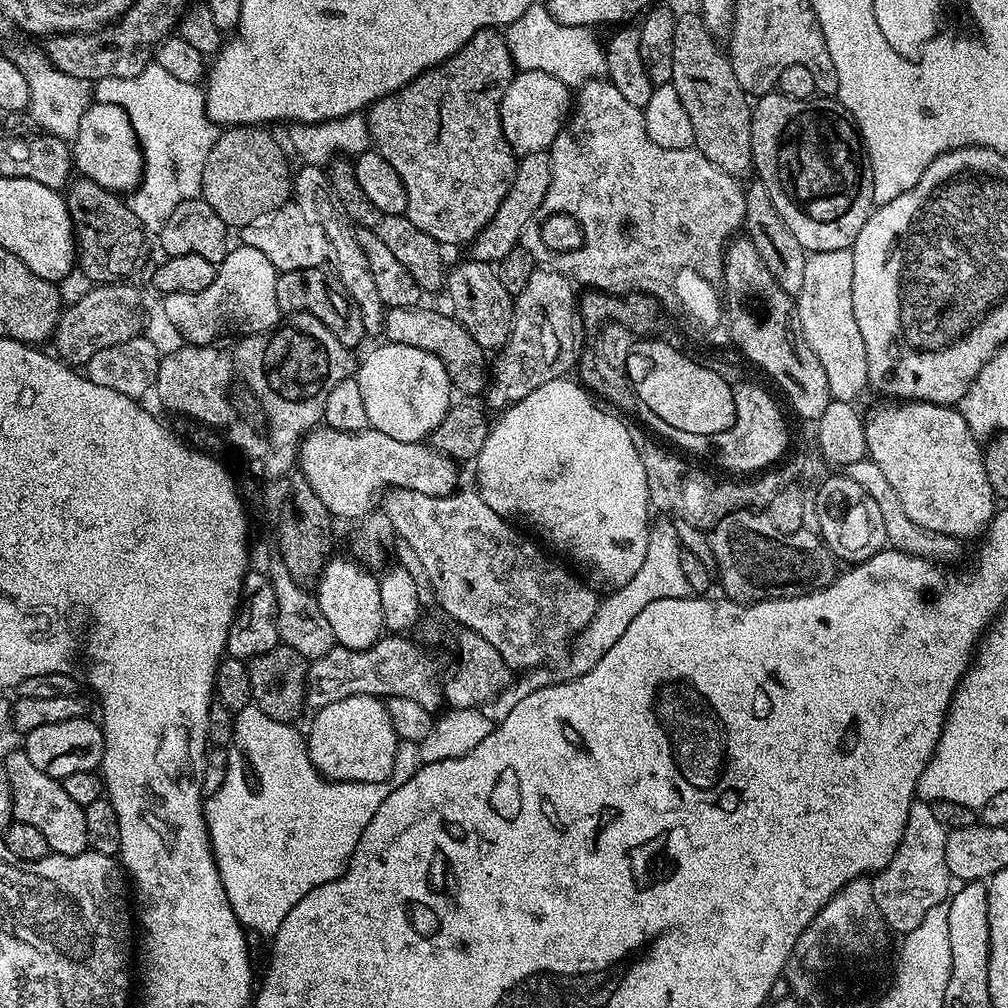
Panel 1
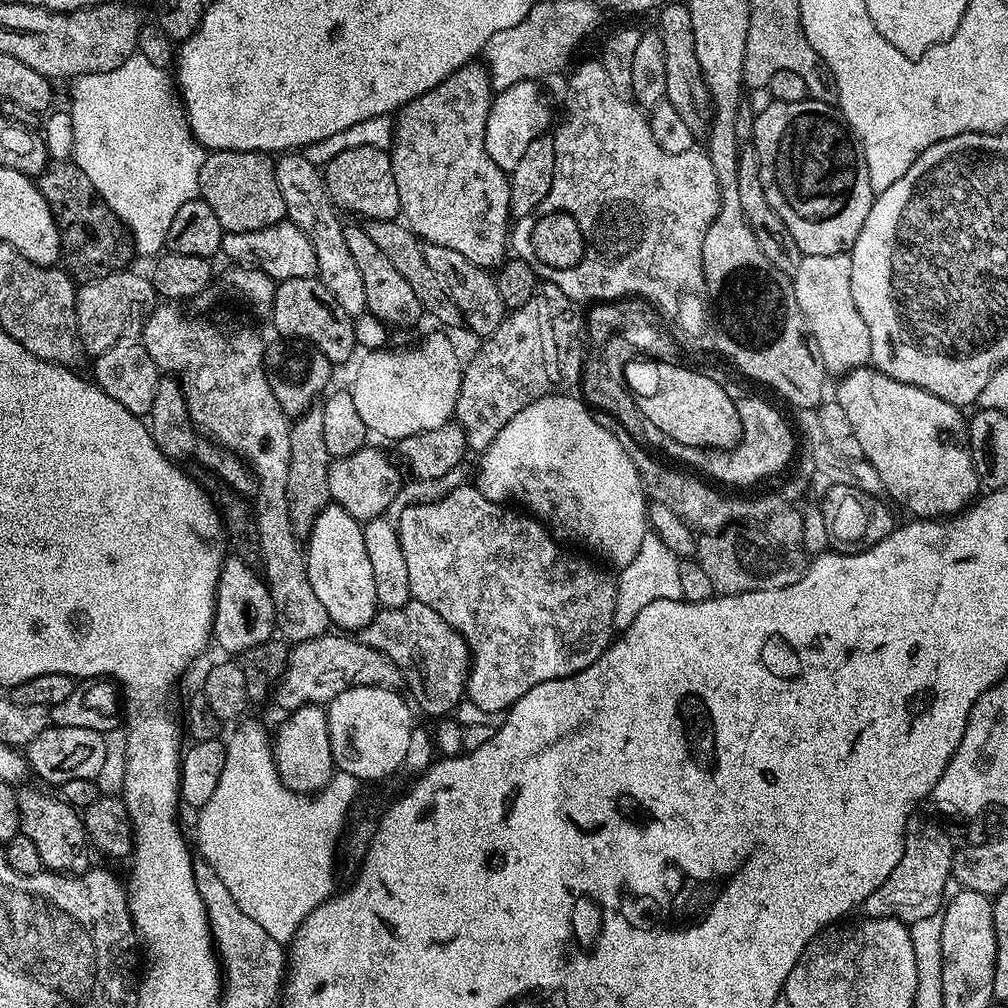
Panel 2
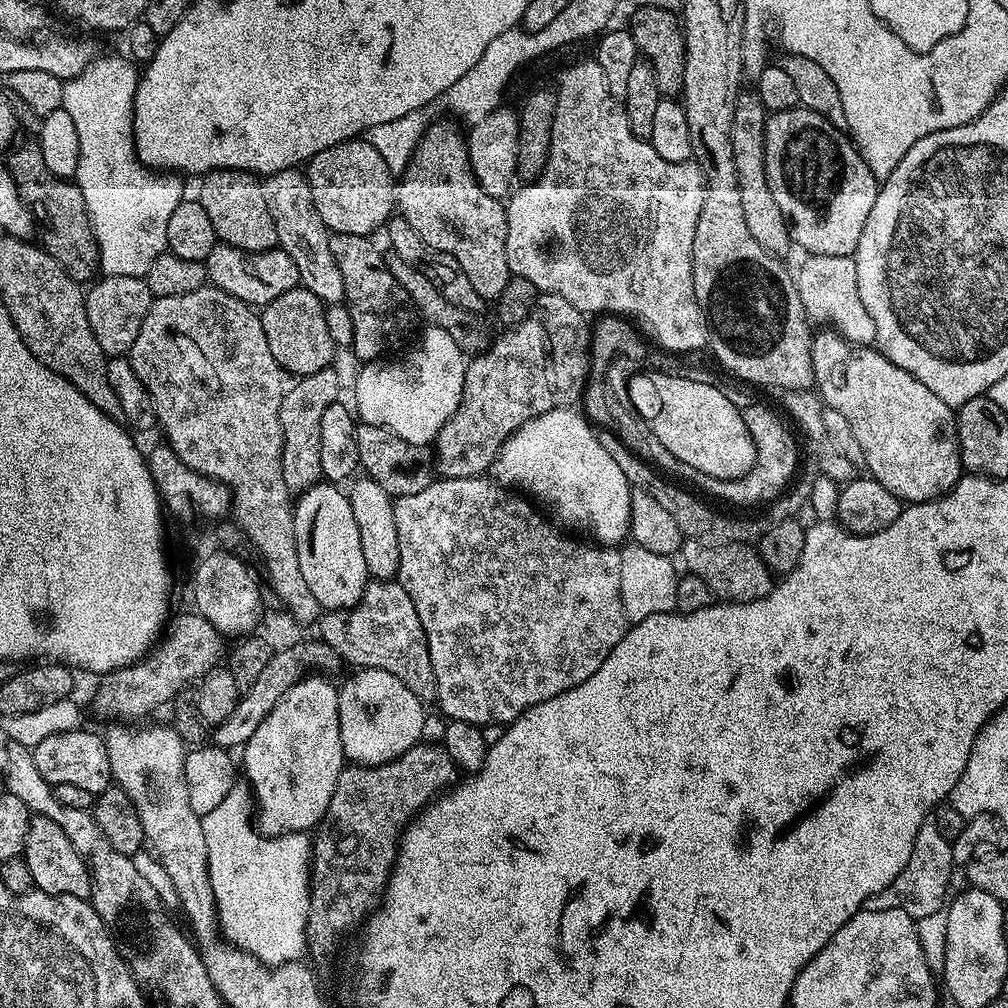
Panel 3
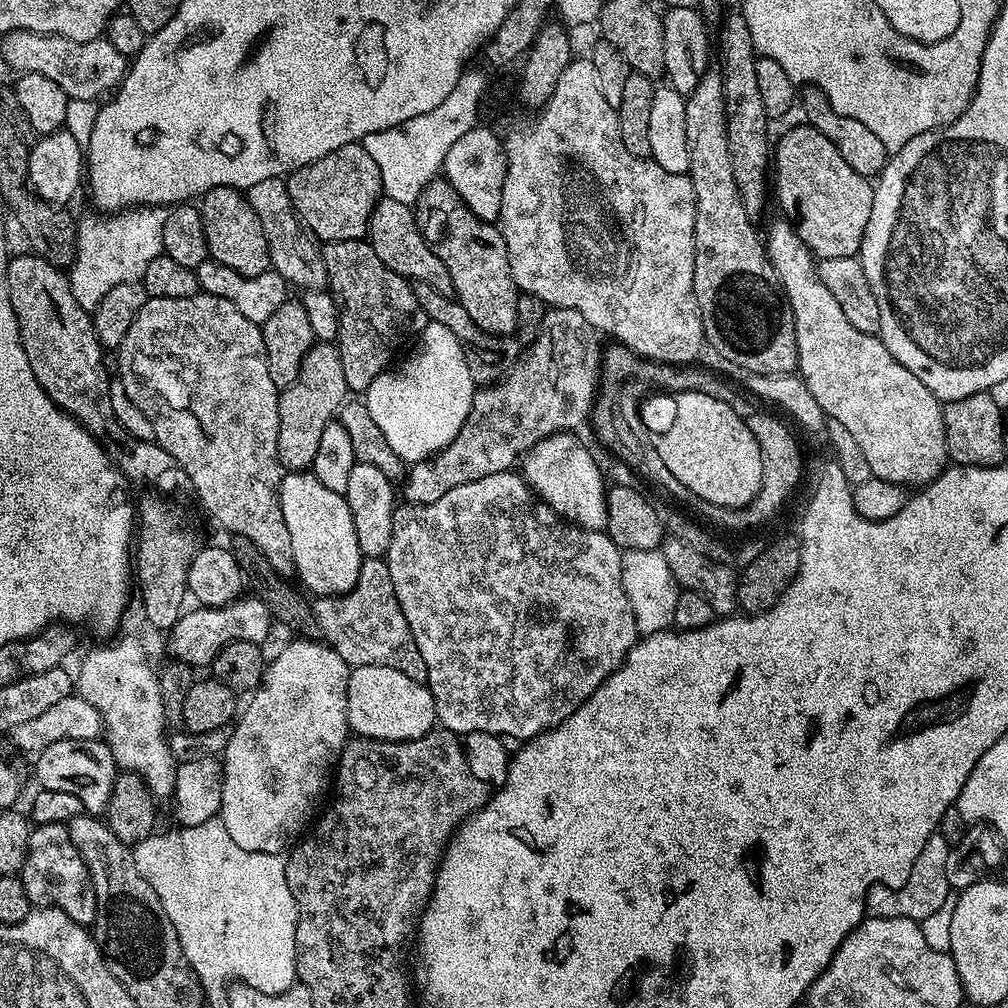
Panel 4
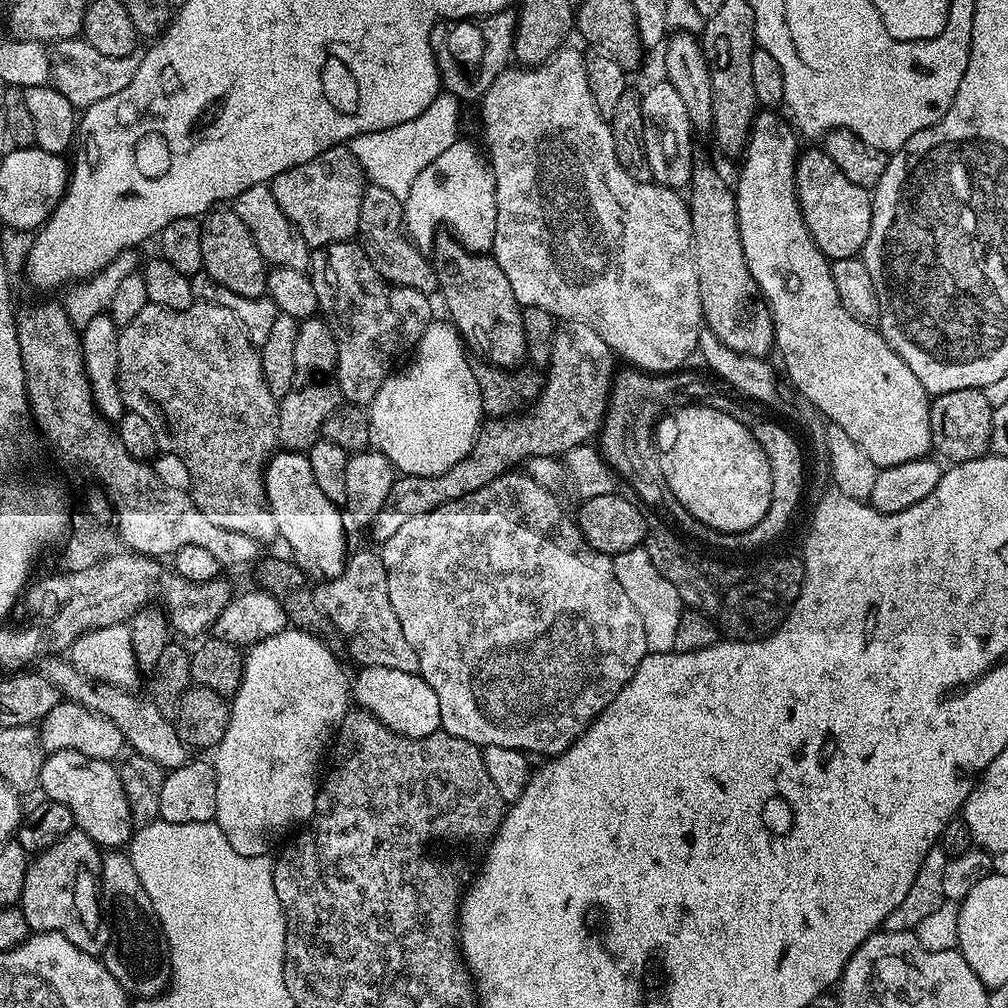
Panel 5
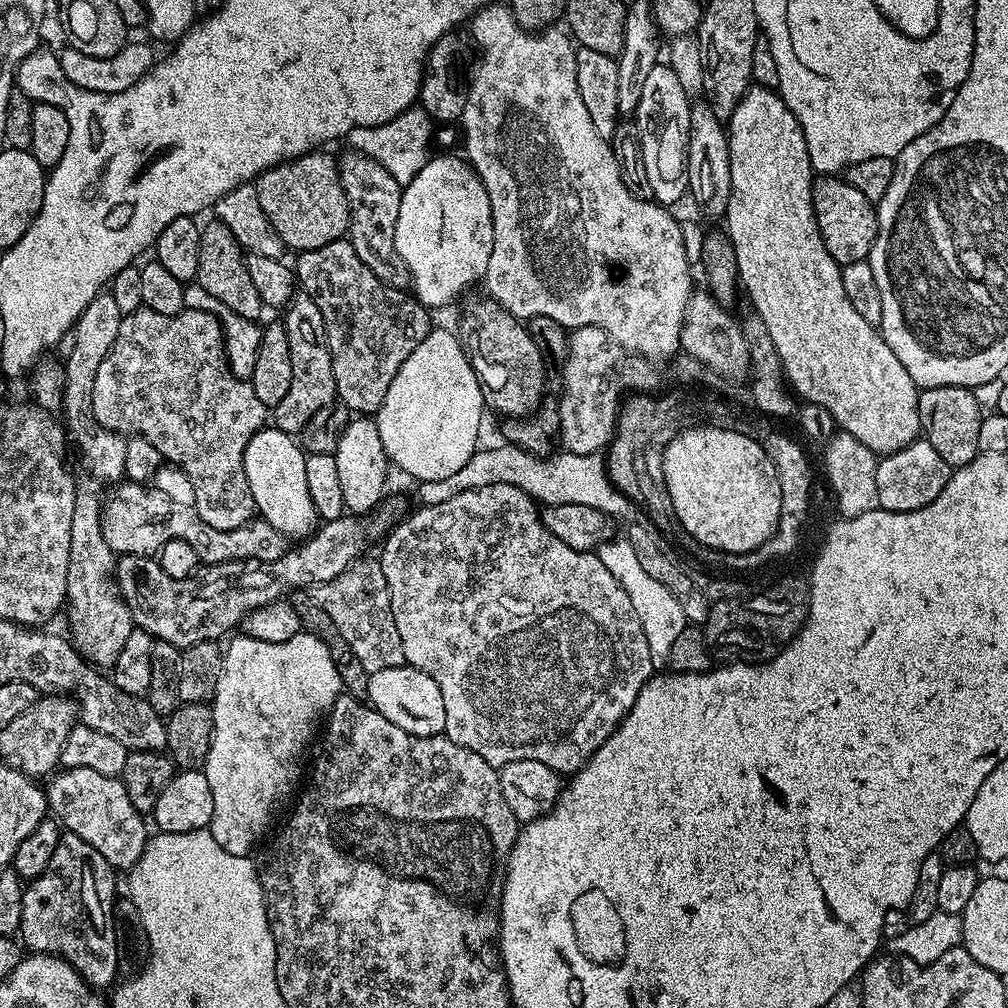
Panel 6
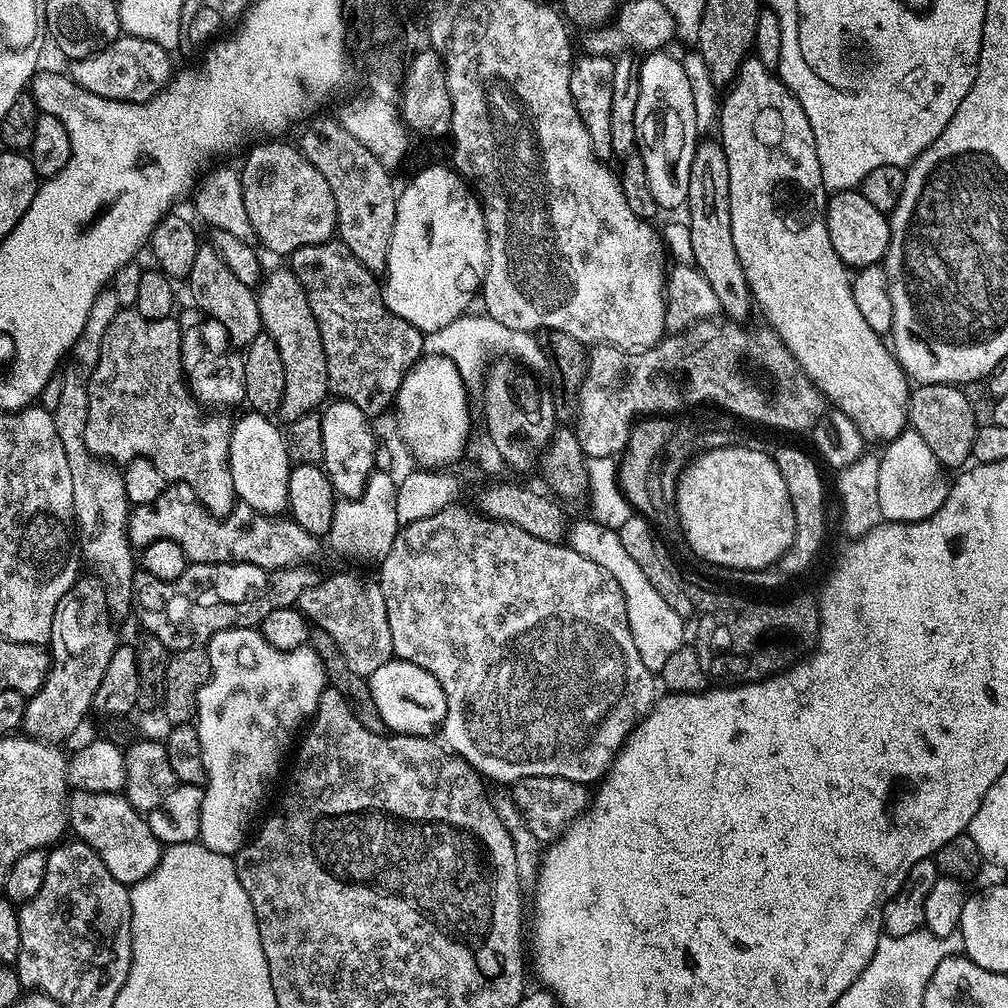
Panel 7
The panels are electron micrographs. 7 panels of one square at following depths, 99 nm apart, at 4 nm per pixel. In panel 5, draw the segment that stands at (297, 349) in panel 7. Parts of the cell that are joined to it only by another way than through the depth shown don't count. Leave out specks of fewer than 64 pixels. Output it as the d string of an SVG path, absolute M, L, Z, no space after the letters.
M319 315L299 321L298 339L294 342L294 382L285 396L278 400L278 430L276 438L281 449L307 453L321 439L324 419L341 407L342 397L336 384L336 339L327 319Z

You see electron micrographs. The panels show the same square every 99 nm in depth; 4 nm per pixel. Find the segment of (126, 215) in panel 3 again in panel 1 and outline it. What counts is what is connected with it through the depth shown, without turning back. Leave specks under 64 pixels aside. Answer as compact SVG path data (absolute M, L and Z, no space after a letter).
M153 62L141 74L132 78L104 78L95 81L93 95L95 101L116 104L129 116L142 149L144 173L137 189L131 193L128 205L147 231L158 232L179 202L200 196L202 170L205 169L206 158L218 135L217 127L205 110L205 91L197 84L179 81Z

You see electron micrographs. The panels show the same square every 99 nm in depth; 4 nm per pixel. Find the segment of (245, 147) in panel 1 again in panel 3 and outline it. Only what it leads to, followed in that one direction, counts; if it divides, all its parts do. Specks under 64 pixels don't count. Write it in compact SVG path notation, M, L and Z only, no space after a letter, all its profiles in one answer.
M217 168L207 173L200 184L198 199L214 225L217 241L243 252L265 252L277 247L278 230L268 209L261 177L250 172Z

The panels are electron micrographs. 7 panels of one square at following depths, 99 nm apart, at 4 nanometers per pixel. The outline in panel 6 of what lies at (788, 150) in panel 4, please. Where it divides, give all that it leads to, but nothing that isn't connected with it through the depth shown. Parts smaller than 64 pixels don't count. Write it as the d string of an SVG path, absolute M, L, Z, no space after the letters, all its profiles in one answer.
M836 174L821 175L813 183L812 201L818 230L830 258L834 258L834 262L841 266L867 260L876 237L876 210L873 201L868 200L866 194L854 190L847 179Z

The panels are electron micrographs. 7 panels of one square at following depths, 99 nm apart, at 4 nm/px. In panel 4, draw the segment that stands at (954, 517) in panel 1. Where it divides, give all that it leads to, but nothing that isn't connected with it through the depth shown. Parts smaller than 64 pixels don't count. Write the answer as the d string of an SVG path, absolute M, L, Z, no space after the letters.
M779 218L766 232L766 251L768 261L780 280L788 305L794 314L794 338L798 346L798 375L809 387L810 393L821 407L828 420L837 420L850 430L854 442L862 449L866 462L877 480L891 484L923 486L937 480L940 473L949 467L950 461L946 450L946 430L944 429L944 409L941 401L936 399L906 366L902 366L886 350L879 335L862 334L850 326L850 318L842 314L838 298L826 290L820 280L817 261L808 247L798 238L795 227L787 219Z

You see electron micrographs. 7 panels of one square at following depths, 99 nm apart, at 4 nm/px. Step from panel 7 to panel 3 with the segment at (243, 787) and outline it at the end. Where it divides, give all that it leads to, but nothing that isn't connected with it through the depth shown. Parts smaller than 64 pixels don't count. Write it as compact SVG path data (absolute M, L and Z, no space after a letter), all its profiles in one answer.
M309 674L303 680L298 681L294 686L290 686L290 690L280 701L274 706L274 710L270 710L270 714L266 714L266 718L262 718L262 722L258 726L258 730L254 730L254 734L250 734L250 738L242 746L244 752L244 764L242 760L242 776L246 781L247 787L250 789L251 795L260 803L260 816L258 812L258 828L263 835L266 836L285 836L288 832L308 832L315 829L323 820L326 810L330 806L330 798L334 798L334 786L338 786L338 774L342 774L342 770L346 767L346 757L342 750L342 734L340 733L340 723L338 722L338 698L340 697L337 685L331 684L329 677L324 674Z

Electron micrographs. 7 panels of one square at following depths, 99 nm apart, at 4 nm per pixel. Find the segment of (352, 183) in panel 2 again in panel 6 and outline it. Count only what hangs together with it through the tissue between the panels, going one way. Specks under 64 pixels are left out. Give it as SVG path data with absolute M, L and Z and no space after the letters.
M324 150L307 152L304 156L295 156L293 160L285 160L267 168L255 181L256 197L264 211L264 217L278 234L285 249L296 248L297 253L314 250L318 246L326 246L326 242L345 239L350 222L350 206L346 202L346 190L340 181L340 166L337 157L327 156Z

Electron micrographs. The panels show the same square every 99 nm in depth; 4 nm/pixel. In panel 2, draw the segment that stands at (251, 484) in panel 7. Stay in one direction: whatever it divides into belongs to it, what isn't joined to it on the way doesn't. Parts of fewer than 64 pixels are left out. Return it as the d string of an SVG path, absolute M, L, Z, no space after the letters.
M332 502L320 509L306 537L306 563L310 586L314 586L314 594L326 606L329 621L340 627L337 629L359 630L376 617L374 569L370 566L370 554L366 554L364 530L361 521L342 510L342 506Z

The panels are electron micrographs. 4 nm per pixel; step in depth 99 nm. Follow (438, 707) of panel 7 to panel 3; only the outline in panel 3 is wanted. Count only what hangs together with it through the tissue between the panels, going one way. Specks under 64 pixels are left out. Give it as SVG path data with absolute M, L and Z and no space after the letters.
M362 668L353 671L353 676L338 691L338 722L342 734L342 750L345 757L354 764L385 764L421 743L422 722L426 715L425 701L419 700L410 686L402 682L402 678L394 678L386 670Z

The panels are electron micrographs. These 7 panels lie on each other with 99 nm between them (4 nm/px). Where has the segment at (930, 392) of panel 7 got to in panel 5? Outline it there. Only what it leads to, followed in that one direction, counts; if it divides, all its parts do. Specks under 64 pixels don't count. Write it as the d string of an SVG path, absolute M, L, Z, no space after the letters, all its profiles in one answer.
M982 388L950 390L941 396L932 396L930 400L930 434L933 449L945 461L961 464L977 460L990 452L990 426L992 425L992 403Z

